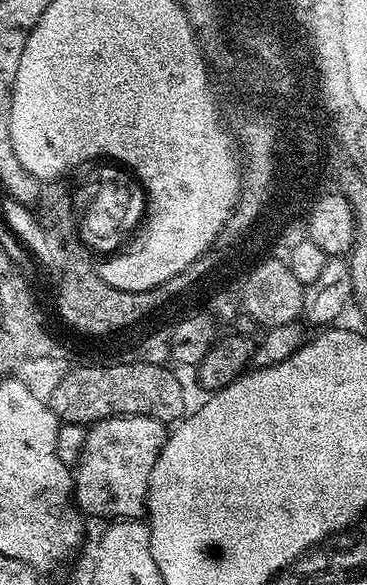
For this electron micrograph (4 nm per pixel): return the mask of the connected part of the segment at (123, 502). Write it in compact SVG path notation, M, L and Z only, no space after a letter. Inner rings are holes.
M107 417L105 421L95 422L84 434L84 446L81 449L80 460L74 466L74 501L81 513L92 517L108 517L107 519L140 519L146 513L146 498L148 484L150 483L150 471L154 471L154 463L162 451L164 441L168 438L169 430L165 422L153 417Z

